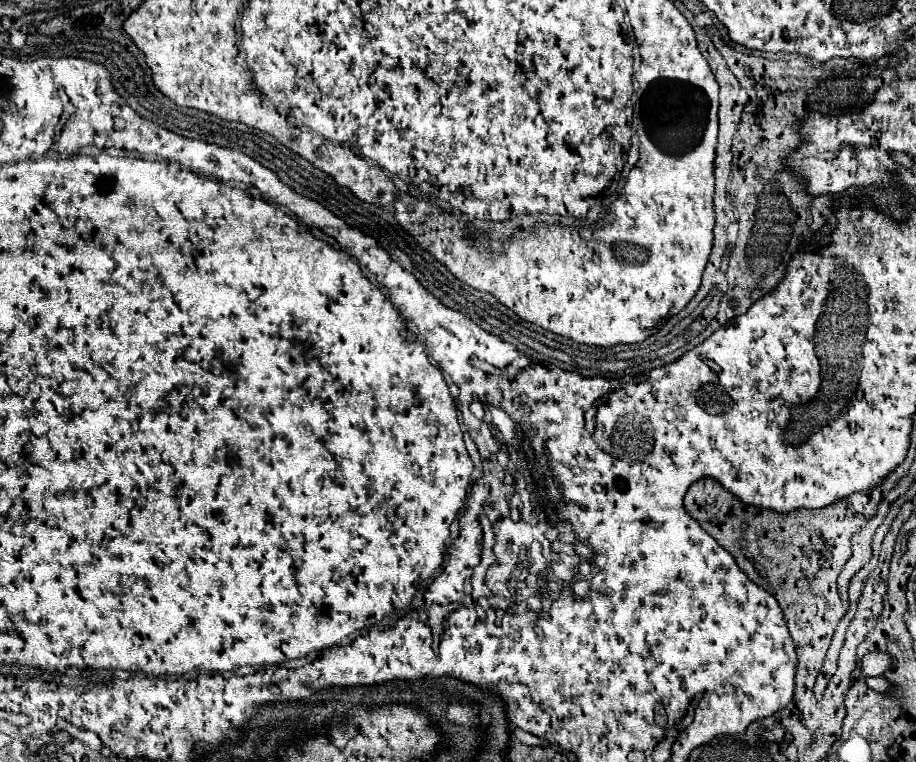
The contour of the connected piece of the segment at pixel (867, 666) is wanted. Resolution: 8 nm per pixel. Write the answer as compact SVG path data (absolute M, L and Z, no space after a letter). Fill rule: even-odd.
M876 650L876 652L870 652L862 658L862 674L868 678L868 676L876 676L876 674L884 674L890 670L890 664L892 664L892 656L884 650Z

